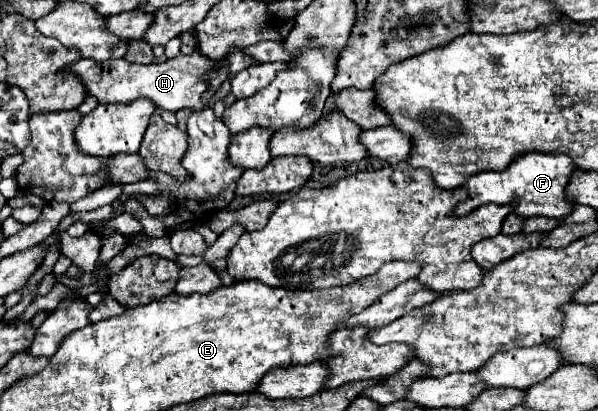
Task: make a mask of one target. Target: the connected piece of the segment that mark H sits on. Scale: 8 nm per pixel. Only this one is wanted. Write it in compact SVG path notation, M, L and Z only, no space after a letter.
M200 53L192 55L178 55L164 63L150 63L150 65L136 65L128 63L126 59L108 59L104 63L80 59L76 65L68 67L68 72L79 76L86 87L86 93L96 97L98 103L132 103L138 97L144 97L154 103L158 109L178 111L178 109L202 109L202 93L206 91L206 83L200 81L200 73L204 69L214 69L220 65L212 65Z

